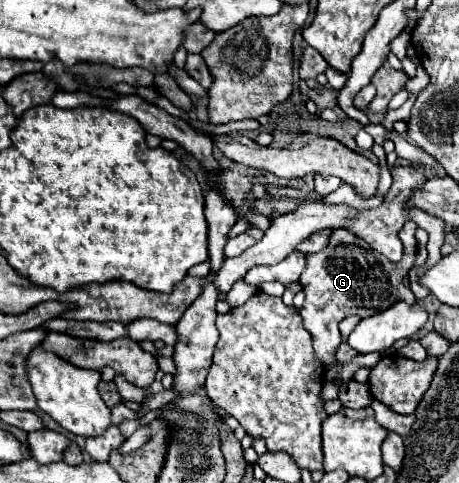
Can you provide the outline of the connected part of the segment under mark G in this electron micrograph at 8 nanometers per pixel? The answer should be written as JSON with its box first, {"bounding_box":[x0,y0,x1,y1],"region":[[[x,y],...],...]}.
{"bounding_box":[299,221,417,367],"region":[[[405,221],[399,233],[399,239],[403,241],[403,247],[405,247],[403,259],[399,263],[389,261],[387,257],[371,249],[365,239],[357,237],[355,233],[349,233],[347,229],[333,231],[329,245],[323,251],[307,255],[307,265],[299,281],[305,291],[305,305],[299,313],[303,317],[305,329],[313,335],[315,357],[325,367],[331,367],[337,363],[335,353],[339,343],[335,339],[335,327],[339,325],[341,319],[349,315],[371,317],[375,313],[389,309],[397,301],[405,301],[407,305],[415,303],[415,295],[411,293],[411,289],[403,285],[403,277],[413,267],[415,253],[417,253],[415,231],[417,231],[417,223]]]}

